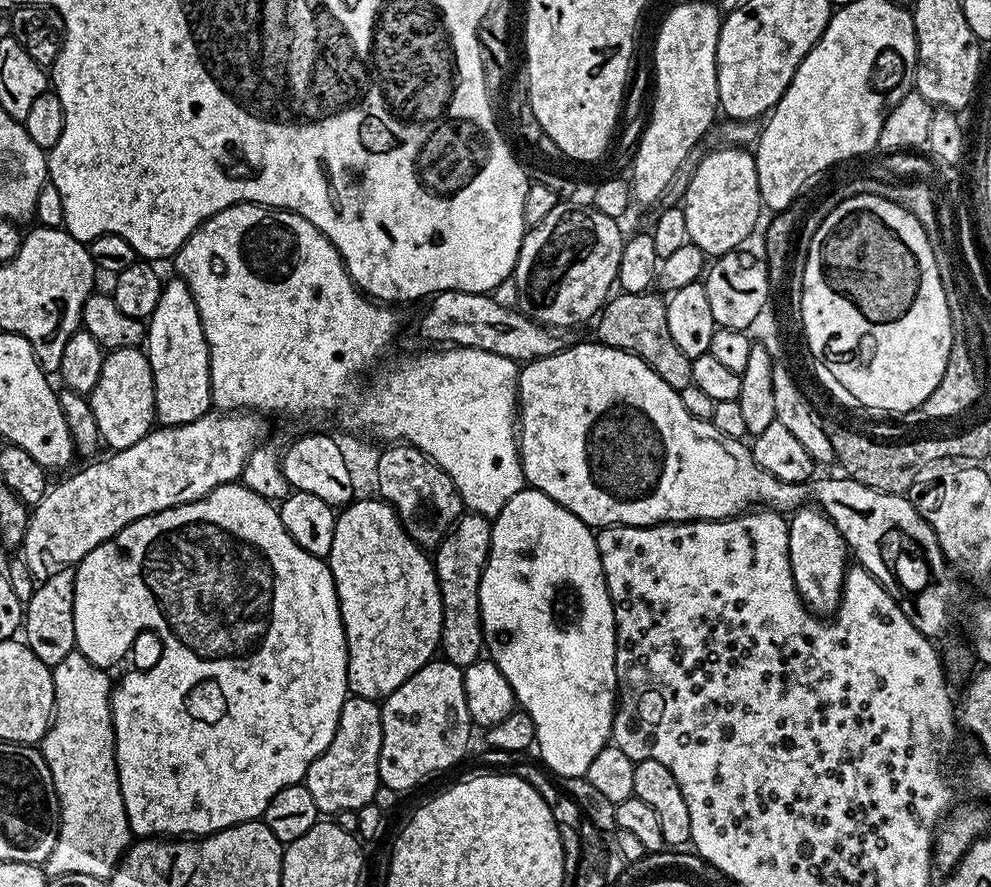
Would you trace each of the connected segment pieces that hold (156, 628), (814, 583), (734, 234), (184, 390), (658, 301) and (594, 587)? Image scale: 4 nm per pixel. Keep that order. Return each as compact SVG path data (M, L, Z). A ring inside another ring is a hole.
M237 482L218 486L189 504L179 504L134 521L114 538L102 542L102 546L90 550L74 569L75 651L82 653L91 664L109 666L115 660L125 659L128 647L140 632L157 632L164 643L158 666L150 666L145 672L128 670L112 690L116 773L131 835L136 838L199 838L247 820L260 820L266 806L270 806L270 798L286 786L301 783L310 762L330 746L330 738L334 738L334 730L338 730L338 714L342 714L342 706L350 695L346 634L327 559L302 550L302 546L290 538L277 505L263 500L243 482Z
M801 506L788 520L788 553L798 594L804 605L821 618L835 613L844 595L844 573L850 560L850 549L845 544L836 524L816 506Z
M716 146L709 156L699 157L684 191L682 207L689 241L702 249L705 257L737 251L755 230L762 213L755 155L744 146Z
M164 280L158 306L154 306L154 314L146 321L146 351L154 378L157 421L164 426L178 426L205 416L213 407L208 343L186 281Z
M655 291L638 294L620 292L601 308L594 324L595 339L601 344L642 358L642 362L646 362L646 366L650 366L650 370L654 370L654 374L666 382L666 386L679 390L692 384L692 357L682 354L674 338L670 338L670 326L666 326L667 309L665 297Z
M525 486L492 520L492 541L490 542L490 554L482 574L480 583L480 617L484 627L484 646L487 655L506 674L506 682L516 695L516 703L523 711L530 714L536 731L535 747L540 748L540 756L543 767L553 777L565 776L568 780L576 780L587 777L590 770L590 762L612 739L612 723L616 717L616 705L618 703L618 689L616 686L616 619L612 609L612 599L608 593L608 587L604 581L602 562L596 545L596 532L587 524L581 522L577 516L570 514L554 498L542 494L536 488Z

